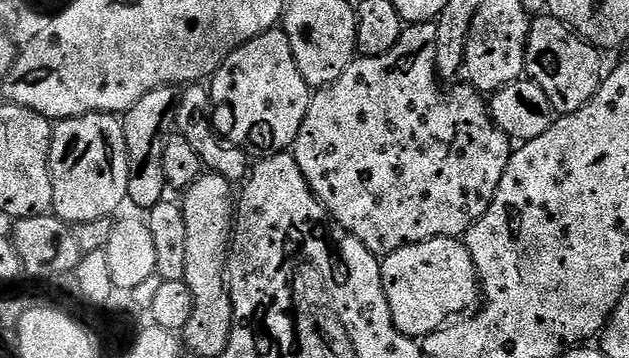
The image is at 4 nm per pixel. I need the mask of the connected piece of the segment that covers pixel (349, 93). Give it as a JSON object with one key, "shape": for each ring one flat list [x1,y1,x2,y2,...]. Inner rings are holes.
{"shape":[[436,21,415,22,402,29,397,45,388,50,386,54,354,57,343,72,343,76,339,76,328,86,320,87,310,97,307,114,291,147,293,159,299,164,309,187,313,189,313,195,329,211,330,218,338,226,351,231,372,254,378,256,395,252,399,248,409,246,412,242,425,242,428,238,461,238,468,234,469,229,479,220,479,216,483,216,483,212,487,212,487,208,499,188,499,180,503,180,503,172,509,163,511,139,493,123,493,116,489,112,482,91,469,84,453,86,450,90,441,90,442,83,437,77,437,65,435,64,436,31]]}

